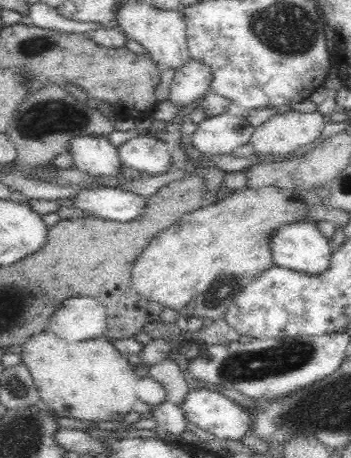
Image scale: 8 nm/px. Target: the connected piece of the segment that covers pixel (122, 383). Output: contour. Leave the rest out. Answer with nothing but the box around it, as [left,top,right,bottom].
[22,331,142,422]

